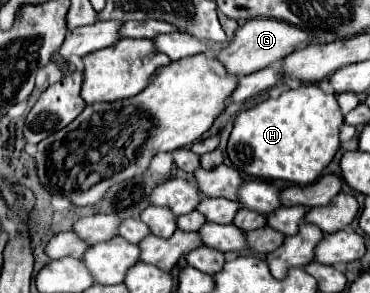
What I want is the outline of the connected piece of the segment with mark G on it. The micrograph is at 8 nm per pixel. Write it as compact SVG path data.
M255 18L255 20L249 20L245 26L241 26L235 32L233 40L223 50L219 50L217 58L227 68L229 74L247 76L247 74L253 74L253 72L257 72L261 68L267 68L267 66L279 62L295 46L307 44L309 38L311 38L309 32L303 32L303 30L299 30L295 26L289 26L289 24L283 24L279 20L263 20L263 18L257 20Z

